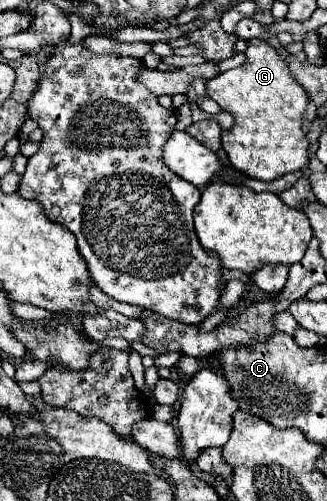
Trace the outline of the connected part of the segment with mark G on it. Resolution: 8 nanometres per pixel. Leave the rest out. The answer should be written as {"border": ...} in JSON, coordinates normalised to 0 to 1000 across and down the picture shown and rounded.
{"border":[[[761,78],[761,94],[755,94],[749,110],[755,110],[755,122],[737,134],[682,142],[657,158],[633,162],[633,190],[645,198],[657,198],[676,218],[700,222],[719,234],[706,261],[676,265],[682,297],[713,329],[713,337],[725,337],[761,353],[798,357],[798,361],[835,361],[847,353],[865,353],[872,345],[927,337],[933,325],[945,325],[945,317],[951,317],[945,313],[945,277],[927,257],[933,218],[945,210],[945,198],[939,198],[939,182],[927,182],[927,174],[914,174],[914,166],[902,166],[902,154],[890,150],[878,122],[804,78]]]}

